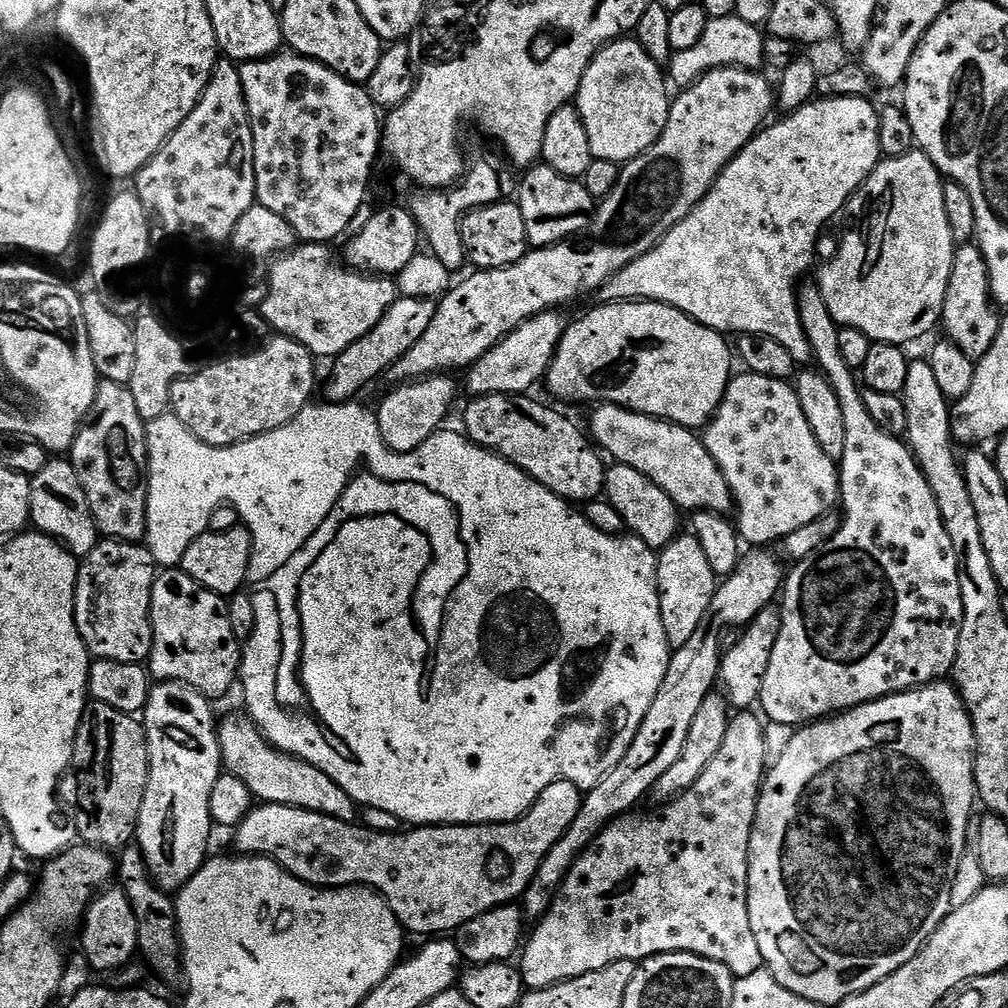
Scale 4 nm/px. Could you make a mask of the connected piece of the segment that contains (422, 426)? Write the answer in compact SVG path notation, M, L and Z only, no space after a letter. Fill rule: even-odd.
M433 374L393 387L396 389L375 409L376 421L388 448L394 452L413 452L437 432L456 400L456 384L452 379L448 374Z

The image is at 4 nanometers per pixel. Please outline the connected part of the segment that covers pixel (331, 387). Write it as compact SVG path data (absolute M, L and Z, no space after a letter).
M423 296L397 298L390 306L390 310L386 310L382 322L378 322L378 326L374 326L374 330L370 330L370 334L358 338L358 342L354 342L354 346L350 346L343 354L335 357L333 364L336 365L333 366L332 377L328 380L327 399L332 402L351 401L353 398L359 397L356 395L371 380L376 380L379 376L383 377L401 356L408 353L410 346L414 346L414 342L418 342L418 338L422 338L422 334L426 334L430 322L434 322L436 306L435 299Z

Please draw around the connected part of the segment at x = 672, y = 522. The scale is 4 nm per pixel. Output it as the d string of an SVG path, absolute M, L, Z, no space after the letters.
M613 463L604 473L603 495L610 502L610 506L614 506L618 514L622 514L625 529L642 542L649 544L652 549L662 549L675 536L681 535L681 509L677 508L670 494L666 494L666 490L654 486L654 482L646 478L646 474L638 474L634 466Z

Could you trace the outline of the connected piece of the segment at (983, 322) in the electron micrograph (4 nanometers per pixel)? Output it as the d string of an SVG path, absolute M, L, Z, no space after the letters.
M975 242L961 244L954 254L954 266L950 270L950 282L946 286L946 302L940 315L943 335L966 354L973 362L979 362L994 346L994 338L998 338L1001 313L992 298L990 278L986 270L986 258L982 258L982 250Z

